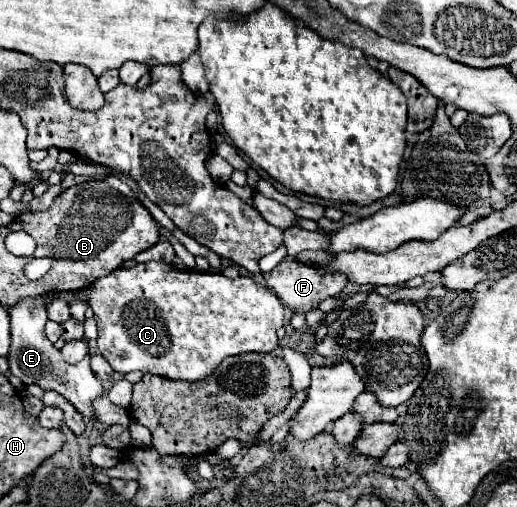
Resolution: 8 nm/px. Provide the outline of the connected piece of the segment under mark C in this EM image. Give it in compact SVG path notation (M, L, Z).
M163 261L139 263L133 269L117 269L89 287L89 305L99 327L97 347L113 371L141 371L167 379L205 379L217 363L229 355L271 353L279 347L277 329L283 327L283 305L273 291L251 277L227 279L223 273L179 271Z

